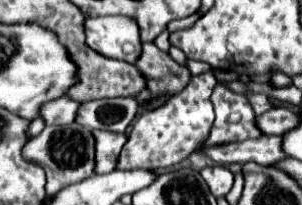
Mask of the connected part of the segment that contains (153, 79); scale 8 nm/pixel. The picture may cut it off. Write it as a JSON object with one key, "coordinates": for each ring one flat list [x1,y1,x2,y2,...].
{"coordinates":[[149,42,143,44,143,54,135,66,141,74,145,74,147,88,155,98,163,94,173,96,175,92,181,92,181,88,185,88,191,78,187,66,177,64,167,52,161,52,155,44]]}

